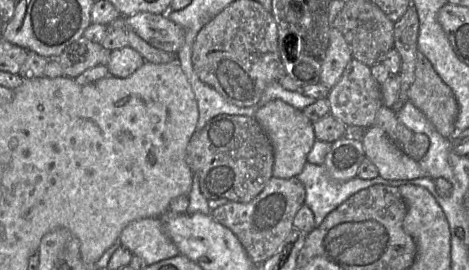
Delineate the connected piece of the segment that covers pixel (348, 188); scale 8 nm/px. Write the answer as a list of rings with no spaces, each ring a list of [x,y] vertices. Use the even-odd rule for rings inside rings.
[[[306,162],[297,178],[304,186],[304,204],[313,212],[316,227],[323,222],[330,212],[363,189],[374,185],[387,185],[397,188],[403,185],[414,185],[414,182],[409,182],[409,180],[387,180],[380,176],[371,180],[355,177],[344,182],[336,181],[329,175],[324,165],[309,162]]]

